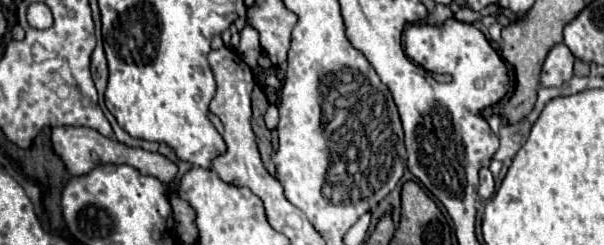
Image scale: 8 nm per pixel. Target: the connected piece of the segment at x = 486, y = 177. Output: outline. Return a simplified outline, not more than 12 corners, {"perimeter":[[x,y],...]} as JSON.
{"perimeter":[[489,168],[479,172],[479,196],[491,198],[495,192],[493,174]]}

